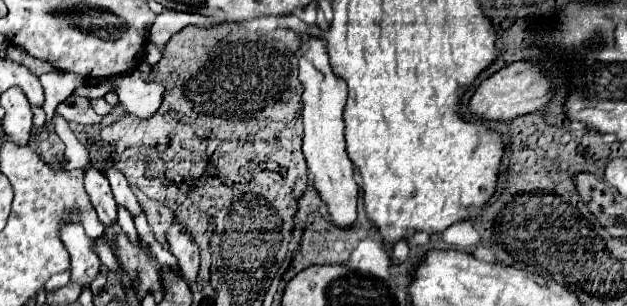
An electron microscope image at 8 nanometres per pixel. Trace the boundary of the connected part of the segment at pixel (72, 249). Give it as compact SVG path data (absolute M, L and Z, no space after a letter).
M81 222L63 224L59 238L71 256L71 282L81 284L81 288L91 286L101 270L101 258L95 252L97 240L85 234Z

